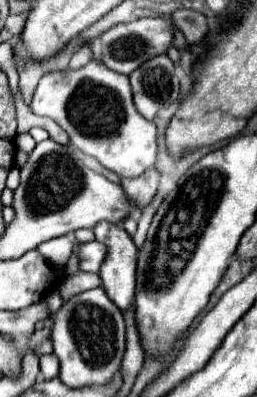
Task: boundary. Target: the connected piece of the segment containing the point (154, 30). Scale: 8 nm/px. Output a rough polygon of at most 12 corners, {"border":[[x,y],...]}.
{"border":[[137,19],[91,43],[93,59],[131,75],[173,45],[167,19]]}

